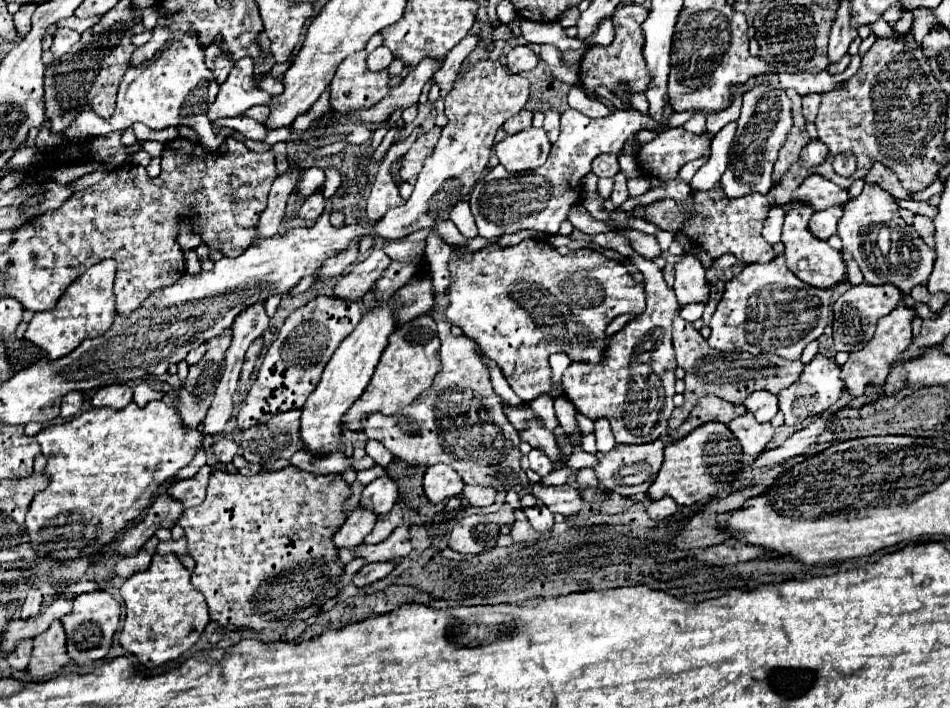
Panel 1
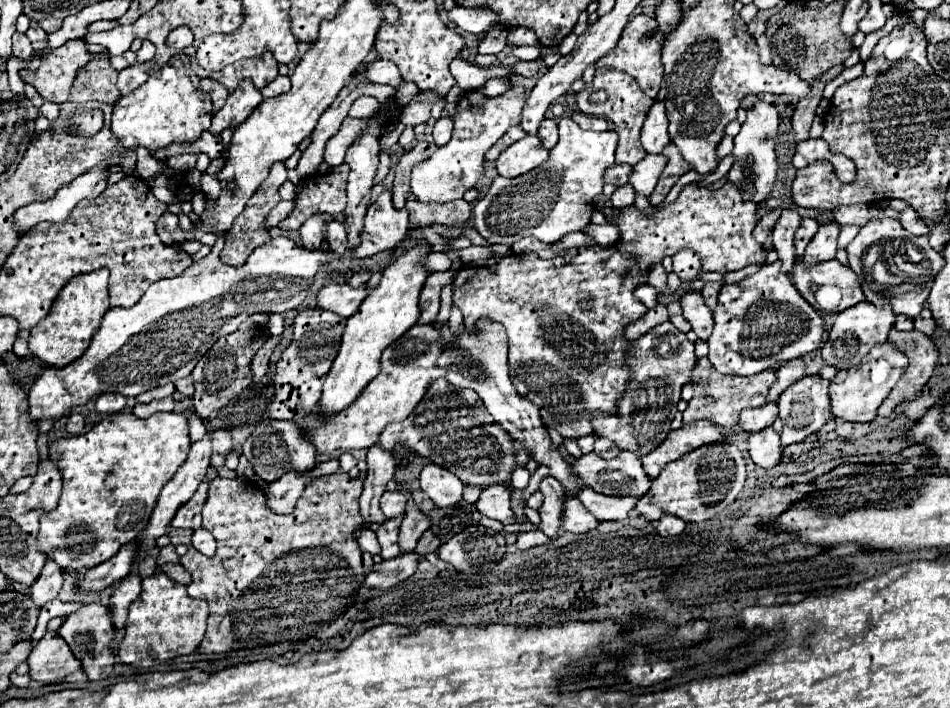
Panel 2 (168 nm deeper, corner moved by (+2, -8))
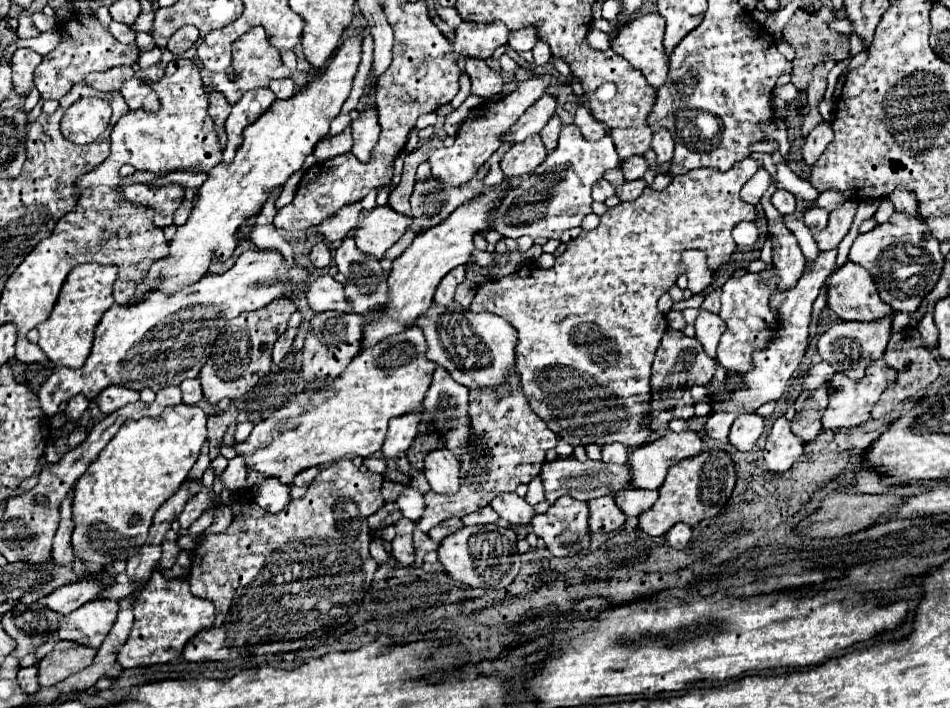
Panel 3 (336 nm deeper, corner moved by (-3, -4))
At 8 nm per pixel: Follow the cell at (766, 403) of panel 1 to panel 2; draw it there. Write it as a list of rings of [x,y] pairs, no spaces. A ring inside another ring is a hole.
[[[777,404],[745,408],[739,416],[739,428],[745,432],[759,432],[777,420]]]

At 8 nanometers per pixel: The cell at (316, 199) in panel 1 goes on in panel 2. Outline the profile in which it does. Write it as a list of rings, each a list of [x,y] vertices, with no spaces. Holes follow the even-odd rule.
[[[313,214],[311,218],[307,218],[305,224],[299,228],[303,246],[311,248],[311,250],[313,250],[313,246],[321,246],[321,238],[325,238],[323,228],[325,228],[325,222],[323,222],[321,214]]]

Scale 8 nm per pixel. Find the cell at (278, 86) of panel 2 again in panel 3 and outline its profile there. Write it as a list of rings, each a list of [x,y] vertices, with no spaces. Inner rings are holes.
[[[290,78],[274,80],[274,82],[270,82],[270,90],[276,94],[278,100],[288,100],[294,94],[294,82]]]

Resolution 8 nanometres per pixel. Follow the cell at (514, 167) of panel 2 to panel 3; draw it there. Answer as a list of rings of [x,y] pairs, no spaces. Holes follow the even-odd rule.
[[[538,134],[528,136],[524,142],[514,144],[502,158],[500,168],[506,178],[522,176],[532,172],[538,164],[542,164],[546,158],[546,148]]]

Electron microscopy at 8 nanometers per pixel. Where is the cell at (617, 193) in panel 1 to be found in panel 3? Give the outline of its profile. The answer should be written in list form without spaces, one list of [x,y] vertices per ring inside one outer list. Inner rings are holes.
[[[644,178],[634,180],[634,182],[624,182],[624,186],[618,186],[618,188],[616,188],[616,196],[618,196],[620,200],[632,202],[632,200],[636,200],[636,198],[644,192],[646,186],[648,186],[648,184],[646,184]]]

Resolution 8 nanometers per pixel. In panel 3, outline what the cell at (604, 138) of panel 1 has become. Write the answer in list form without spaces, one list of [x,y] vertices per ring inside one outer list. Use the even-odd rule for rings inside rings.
[[[574,124],[564,126],[558,148],[546,156],[530,178],[510,190],[502,206],[494,210],[494,230],[514,240],[520,236],[544,236],[558,240],[564,230],[580,226],[582,218],[592,212],[590,190],[596,180],[600,180],[604,172],[614,166],[618,166],[618,154],[608,134],[600,142],[590,142]]]

